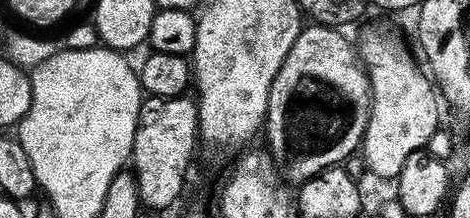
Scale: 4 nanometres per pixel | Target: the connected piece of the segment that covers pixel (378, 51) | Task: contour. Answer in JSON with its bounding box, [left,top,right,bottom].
[356,25,440,179]

